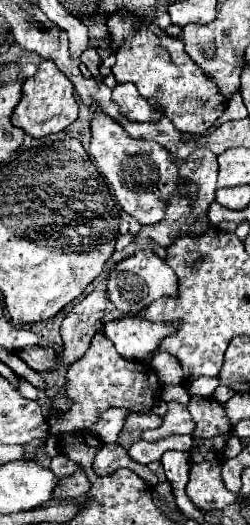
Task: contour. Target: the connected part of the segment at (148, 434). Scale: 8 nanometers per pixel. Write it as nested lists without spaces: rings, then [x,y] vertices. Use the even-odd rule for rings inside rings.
[[[169,401],[167,403],[167,415],[163,417],[161,427],[154,430],[146,430],[141,433],[141,439],[147,441],[159,441],[171,434],[191,435],[193,431],[193,421],[191,415],[187,411],[185,405],[177,403],[177,401]]]

